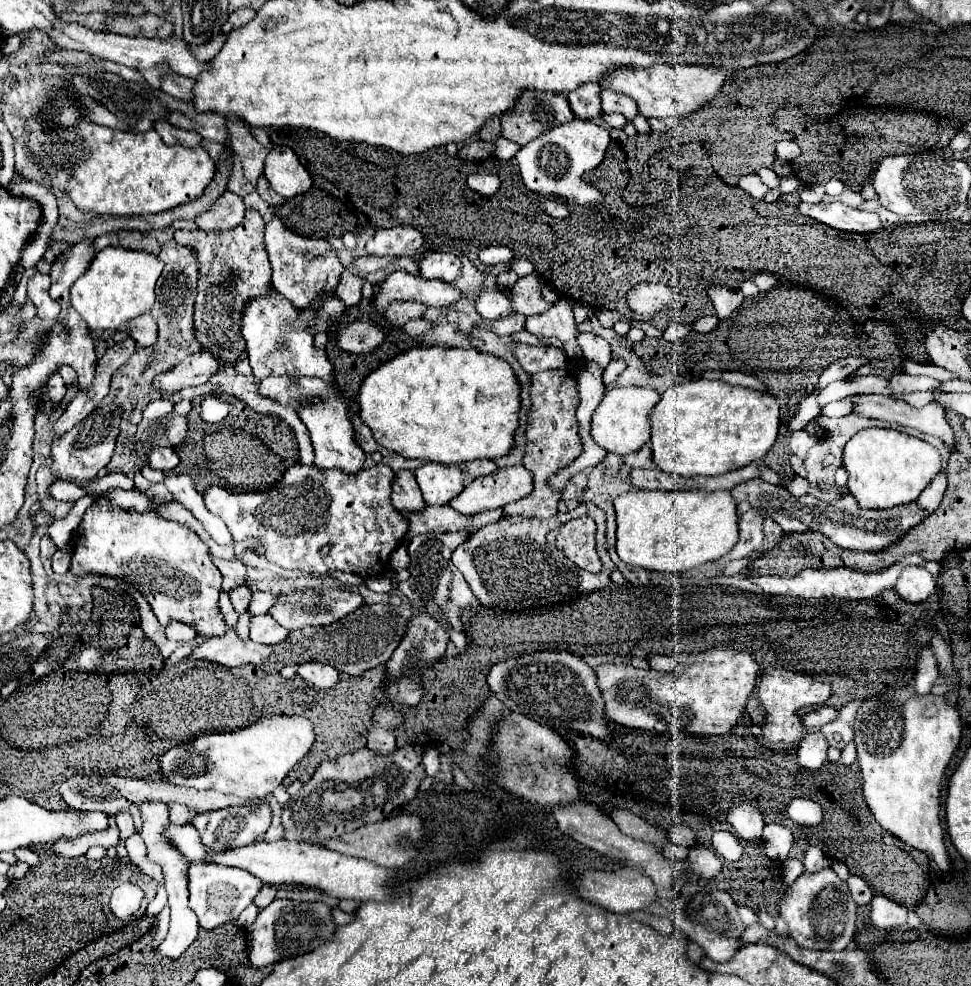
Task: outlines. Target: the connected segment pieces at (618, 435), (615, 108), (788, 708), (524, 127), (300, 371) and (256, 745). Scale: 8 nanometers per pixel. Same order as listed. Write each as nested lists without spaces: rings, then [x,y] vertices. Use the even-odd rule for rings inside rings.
[[[615,387],[615,389],[611,389],[609,393],[605,393],[603,401],[599,403],[599,407],[593,413],[591,437],[605,451],[611,451],[617,455],[627,455],[627,453],[639,451],[649,441],[647,415],[659,399],[661,399],[661,393],[651,387]]]
[[[609,89],[601,91],[601,107],[603,107],[603,113],[621,113],[627,117],[627,121],[633,121],[633,117],[639,113],[639,109],[637,109],[635,101],[631,101],[631,97],[613,93]]]
[[[767,667],[765,673],[761,675],[757,695],[759,695],[761,703],[767,707],[767,717],[765,717],[767,721],[763,725],[763,737],[769,741],[789,743],[789,741],[799,741],[801,735],[805,733],[805,727],[801,725],[797,711],[801,707],[809,707],[809,705],[823,705],[831,695],[831,685],[815,681],[813,677],[807,677],[801,673],[793,673],[783,667]],[[773,711],[777,711],[777,713],[773,713]]]
[[[527,89],[515,105],[515,109],[501,115],[501,135],[509,141],[515,141],[519,145],[527,145],[531,139],[541,135],[547,129],[553,129],[561,123],[567,123],[575,117],[575,113],[569,107],[569,101],[565,95],[551,93],[551,91],[539,91],[539,89]]]
[[[271,289],[269,297],[259,297],[255,299],[253,305],[249,305],[245,317],[243,317],[243,339],[247,343],[247,355],[255,373],[257,381],[263,381],[263,377],[267,375],[289,375],[289,377],[321,377],[327,383],[335,383],[333,379],[333,371],[331,371],[331,363],[325,357],[325,351],[315,349],[313,345],[313,337],[309,333],[309,329],[299,329],[299,327],[289,327],[289,321],[297,317],[297,309],[279,293],[275,293],[275,289]]]
[[[275,715],[227,733],[207,733],[177,745],[159,757],[161,779],[179,787],[211,789],[243,799],[265,799],[297,765],[315,741],[313,725],[305,717]]]

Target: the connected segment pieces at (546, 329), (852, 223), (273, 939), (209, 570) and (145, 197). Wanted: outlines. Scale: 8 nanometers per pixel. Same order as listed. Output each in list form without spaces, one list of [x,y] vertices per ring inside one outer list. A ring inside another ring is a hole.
[[[559,299],[549,311],[543,315],[533,315],[527,317],[525,329],[537,337],[555,337],[561,341],[563,351],[567,353],[569,359],[581,361],[583,351],[581,345],[577,343],[577,325],[573,321],[573,303],[571,299]]]
[[[823,201],[823,203],[799,203],[799,211],[819,223],[825,223],[839,231],[849,233],[871,233],[881,229],[881,221],[875,213],[859,211],[839,201]]]
[[[275,899],[265,907],[257,921],[247,929],[247,951],[255,967],[273,965],[283,959],[305,955],[319,949],[323,943],[335,937],[337,925],[333,923],[333,907],[325,901],[293,901],[293,899]]]
[[[97,499],[95,505],[87,509],[79,529],[83,531],[83,537],[79,537],[73,543],[73,557],[71,557],[71,571],[75,575],[99,573],[99,575],[125,577],[147,597],[163,627],[167,627],[171,621],[179,621],[193,627],[201,637],[221,637],[227,633],[227,623],[219,607],[221,573],[213,565],[207,545],[189,527],[175,521],[165,521],[157,515],[141,515],[137,511],[129,513],[107,499]]]
[[[39,113],[31,115],[25,121],[25,135],[27,147],[31,151],[33,163],[41,169],[43,179],[39,181],[45,187],[63,191],[81,211],[97,213],[97,215],[147,215],[147,213],[161,213],[183,203],[193,201],[203,193],[203,189],[211,183],[215,175],[215,165],[203,147],[199,149],[185,149],[181,145],[169,147],[163,143],[155,129],[145,133],[115,133],[113,129],[99,127],[91,121],[81,119],[73,129],[45,123]]]

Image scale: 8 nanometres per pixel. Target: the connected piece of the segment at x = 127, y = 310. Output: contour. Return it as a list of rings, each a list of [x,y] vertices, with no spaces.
[[[119,247],[101,249],[89,269],[71,287],[71,305],[77,309],[89,331],[119,331],[125,323],[153,309],[155,283],[163,271],[157,255]]]

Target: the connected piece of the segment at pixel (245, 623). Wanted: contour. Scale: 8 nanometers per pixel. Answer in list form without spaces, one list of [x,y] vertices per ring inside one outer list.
[[[245,611],[245,613],[241,613],[241,617],[237,621],[237,633],[243,641],[249,639],[249,619],[251,619],[251,611]]]

